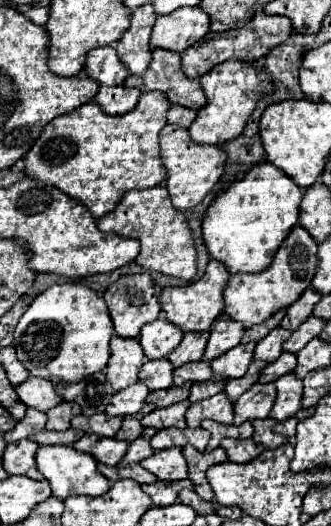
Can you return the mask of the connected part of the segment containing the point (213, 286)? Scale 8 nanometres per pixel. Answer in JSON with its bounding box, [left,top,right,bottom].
[160,259,230,331]

